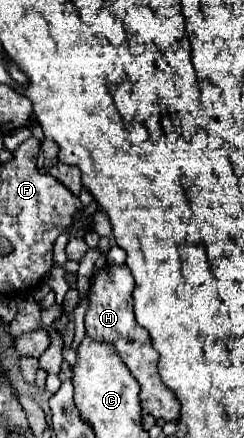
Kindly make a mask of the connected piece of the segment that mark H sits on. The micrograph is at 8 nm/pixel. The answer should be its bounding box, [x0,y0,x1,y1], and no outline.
[85,265,177,421]

